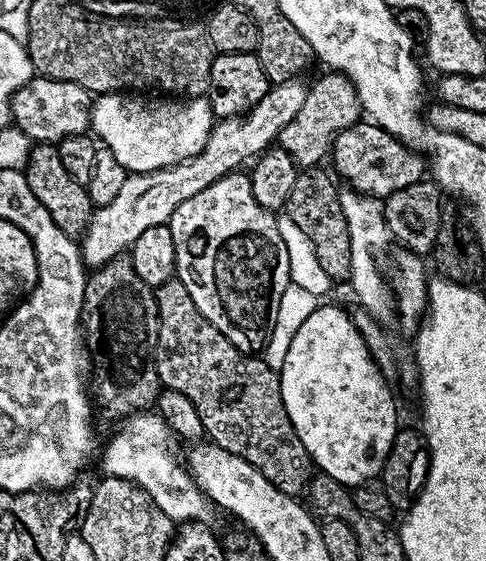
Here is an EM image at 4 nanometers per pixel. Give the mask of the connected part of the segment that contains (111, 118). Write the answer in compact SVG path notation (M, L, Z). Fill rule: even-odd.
M117 92L101 94L93 101L90 130L102 143L103 149L114 152L114 160L118 160L124 170L133 174L149 174L202 152L206 140L212 135L213 125L214 115L207 97L169 100L164 96L133 96L128 92Z

